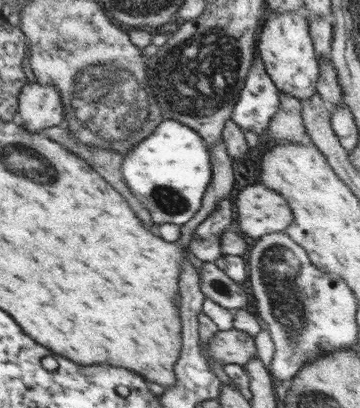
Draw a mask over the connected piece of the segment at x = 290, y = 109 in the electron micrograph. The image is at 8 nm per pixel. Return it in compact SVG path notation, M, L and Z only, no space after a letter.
M279 92L280 108L271 119L269 135L277 142L292 142L299 144L301 135L306 133L306 125L302 117L302 103L286 92Z

